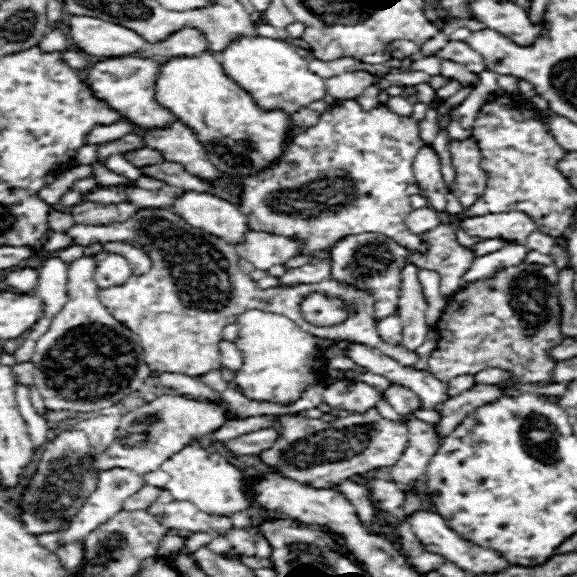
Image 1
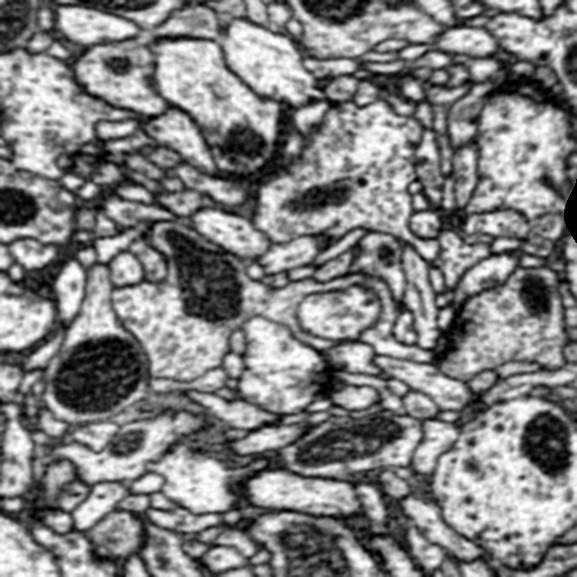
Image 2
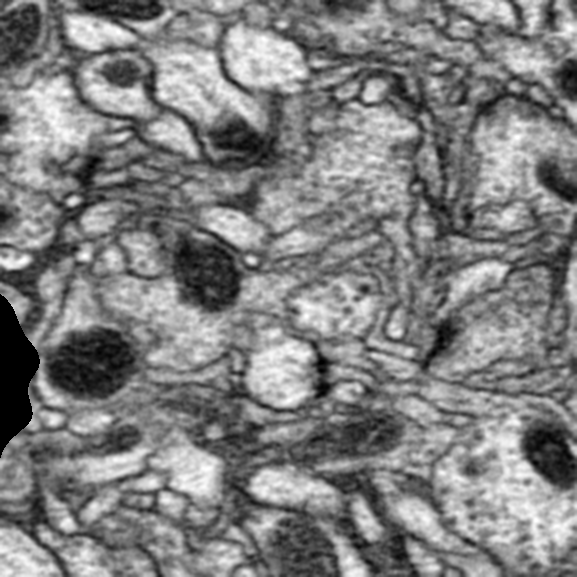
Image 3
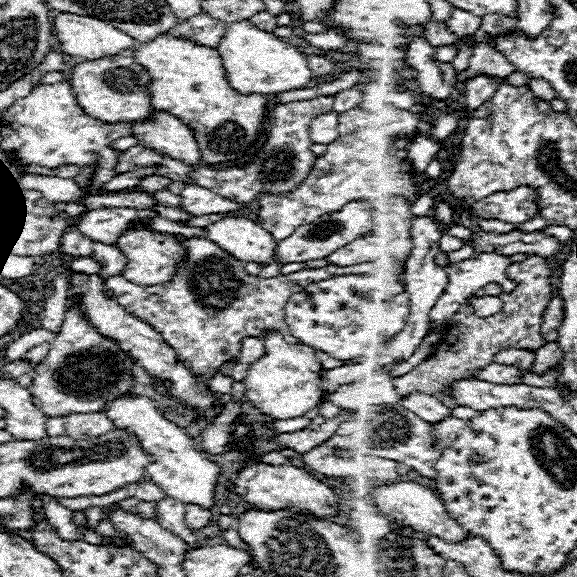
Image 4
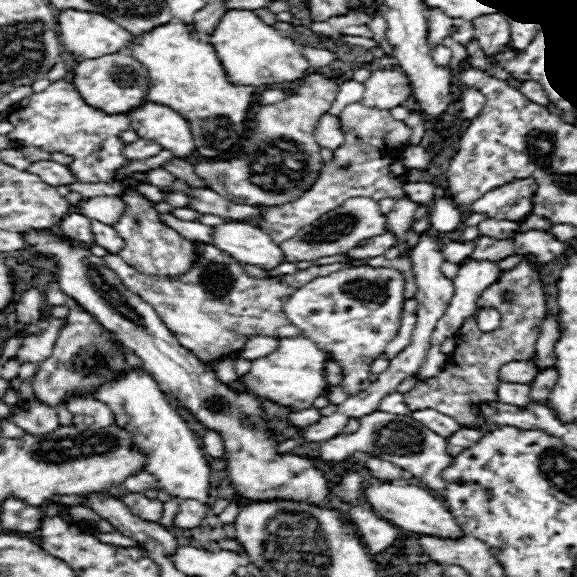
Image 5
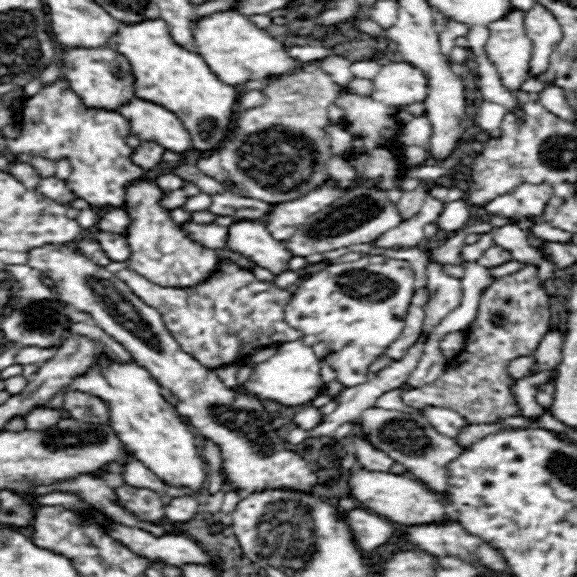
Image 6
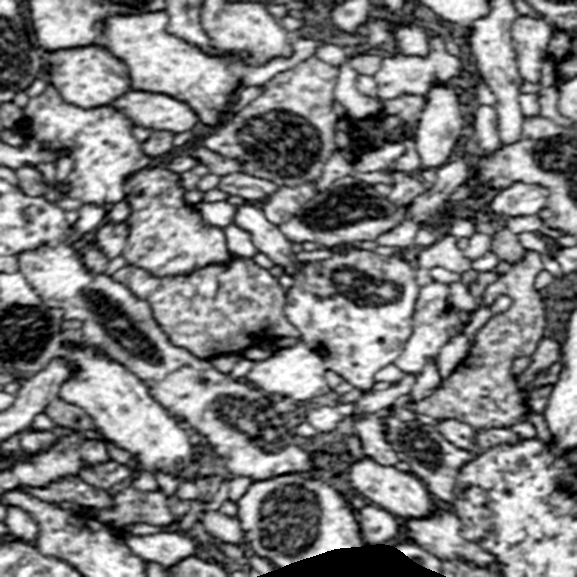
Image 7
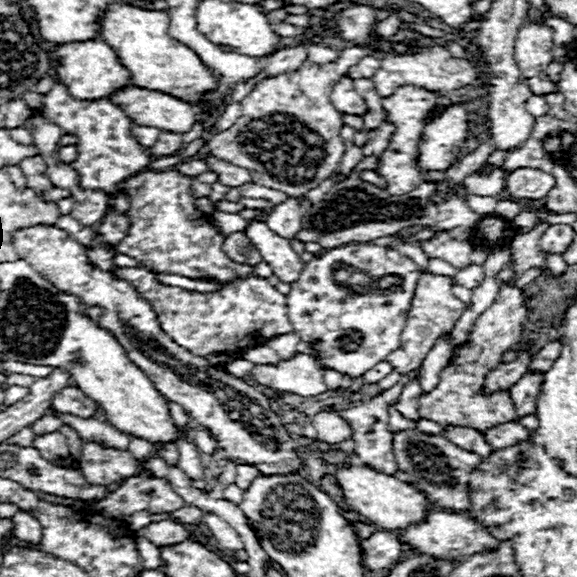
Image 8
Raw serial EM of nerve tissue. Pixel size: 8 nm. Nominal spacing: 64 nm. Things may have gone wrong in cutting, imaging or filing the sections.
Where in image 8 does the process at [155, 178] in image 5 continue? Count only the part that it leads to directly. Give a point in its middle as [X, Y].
[198, 167]

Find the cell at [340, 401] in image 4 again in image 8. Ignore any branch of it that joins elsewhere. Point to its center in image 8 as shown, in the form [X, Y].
[353, 323]

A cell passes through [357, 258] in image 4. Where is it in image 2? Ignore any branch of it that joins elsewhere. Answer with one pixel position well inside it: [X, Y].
[337, 267]

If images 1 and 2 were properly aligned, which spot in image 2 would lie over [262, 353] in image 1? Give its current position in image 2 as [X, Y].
[263, 359]

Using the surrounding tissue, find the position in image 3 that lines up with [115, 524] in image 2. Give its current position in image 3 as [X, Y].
[121, 524]

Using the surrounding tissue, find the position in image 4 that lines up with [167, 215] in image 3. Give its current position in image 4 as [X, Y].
[167, 222]

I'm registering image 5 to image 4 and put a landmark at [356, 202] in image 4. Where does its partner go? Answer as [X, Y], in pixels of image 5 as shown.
[358, 203]

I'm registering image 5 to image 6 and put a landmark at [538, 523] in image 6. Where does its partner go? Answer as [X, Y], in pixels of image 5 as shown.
[539, 530]

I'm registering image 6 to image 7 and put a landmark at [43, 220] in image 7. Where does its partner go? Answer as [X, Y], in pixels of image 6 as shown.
[45, 215]

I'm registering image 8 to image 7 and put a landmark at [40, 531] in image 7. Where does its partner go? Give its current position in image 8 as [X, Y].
[41, 529]

